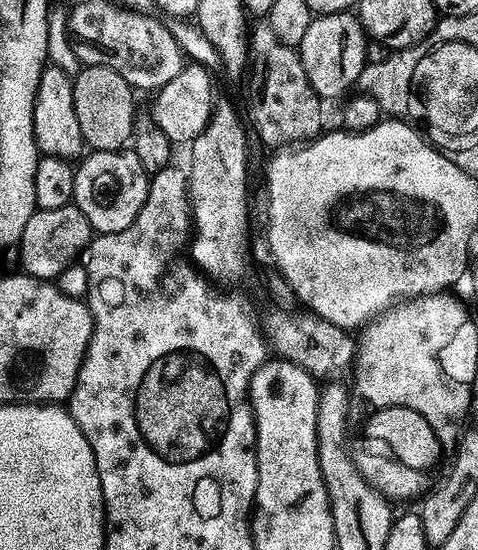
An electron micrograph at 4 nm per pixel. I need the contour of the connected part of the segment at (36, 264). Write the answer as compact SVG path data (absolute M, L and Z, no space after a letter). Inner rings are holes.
M74 203L65 207L52 209L36 209L25 223L25 231L21 235L17 252L22 272L29 277L37 277L41 281L59 279L72 265L80 260L79 252L86 250L93 240L93 230L89 219Z

